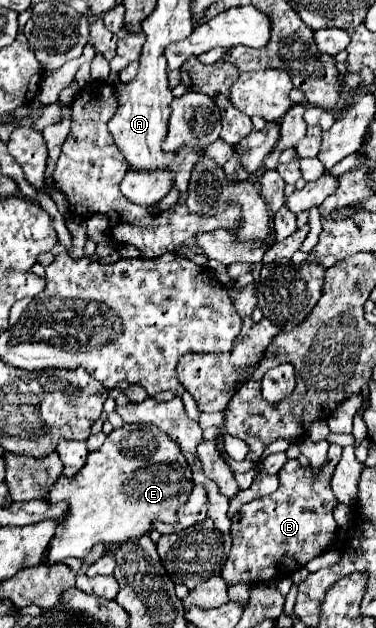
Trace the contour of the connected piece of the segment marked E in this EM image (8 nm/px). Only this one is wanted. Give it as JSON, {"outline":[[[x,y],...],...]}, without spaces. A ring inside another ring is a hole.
{"outline":[[[124,423],[124,427],[106,437],[98,451],[88,453],[86,465],[78,475],[72,479],[62,475],[50,489],[50,503],[70,503],[70,513],[62,519],[50,543],[50,563],[60,563],[66,557],[82,559],[100,541],[110,545],[136,539],[148,533],[156,519],[174,523],[192,487],[192,471],[176,441],[152,423]],[[138,455],[148,455],[148,459]]]}

